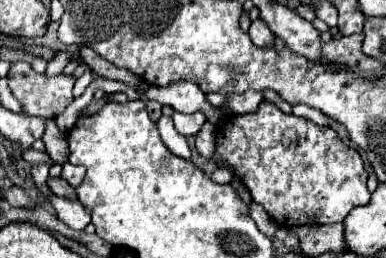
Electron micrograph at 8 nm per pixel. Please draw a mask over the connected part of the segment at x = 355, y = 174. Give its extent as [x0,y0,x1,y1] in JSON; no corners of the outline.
[212,100,370,228]

